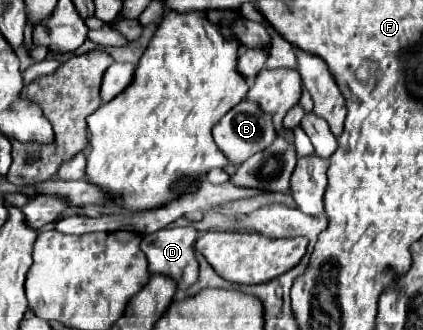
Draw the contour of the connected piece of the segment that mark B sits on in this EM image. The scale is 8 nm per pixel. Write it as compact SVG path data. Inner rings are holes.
M239 102L235 108L231 108L225 118L221 118L219 126L215 126L213 130L213 140L217 144L217 148L227 156L227 160L233 166L243 164L247 158L251 158L253 154L257 154L259 150L265 150L273 140L275 140L277 132L273 128L271 116L261 114L259 106L253 106L253 102Z

